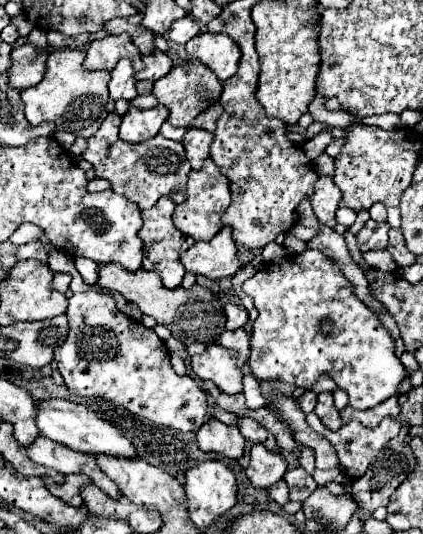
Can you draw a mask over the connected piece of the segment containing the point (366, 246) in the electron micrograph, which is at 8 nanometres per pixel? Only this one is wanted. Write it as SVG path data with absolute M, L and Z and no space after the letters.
M369 219L365 223L365 227L357 233L357 241L363 253L373 251L373 249L385 249L387 247L387 231L389 231L389 223L377 223L373 219Z

